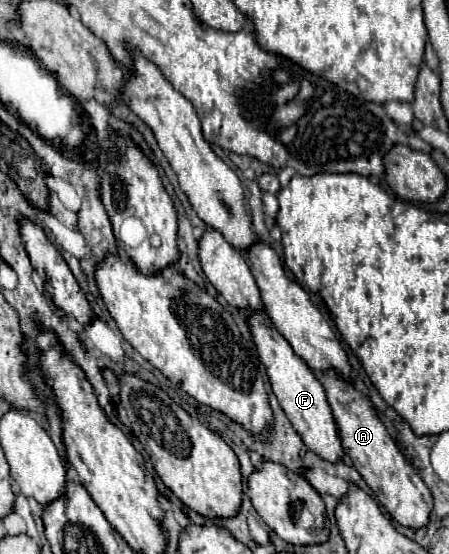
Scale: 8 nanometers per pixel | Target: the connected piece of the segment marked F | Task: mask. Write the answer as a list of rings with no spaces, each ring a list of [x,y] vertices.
[[[257,309],[249,315],[249,329],[251,329],[253,341],[255,341],[257,353],[263,361],[263,365],[267,367],[267,375],[269,375],[273,393],[279,399],[279,405],[283,407],[285,415],[289,417],[289,421],[293,423],[297,433],[303,437],[305,445],[331,463],[341,459],[345,453],[341,447],[337,425],[333,421],[333,413],[325,399],[325,389],[319,383],[319,379],[315,377],[315,371],[293,351],[293,347],[275,329],[275,325],[271,323],[269,315],[263,309]]]

